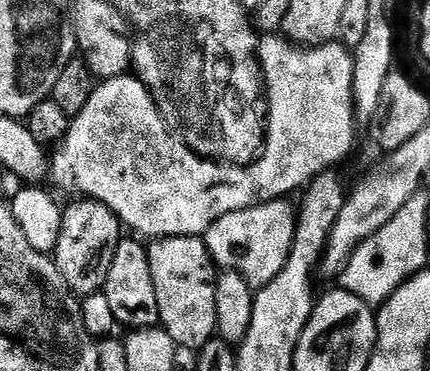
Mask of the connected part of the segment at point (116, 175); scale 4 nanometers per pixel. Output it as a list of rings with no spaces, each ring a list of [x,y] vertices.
[[[275,34],[261,35],[256,52],[257,62],[261,64],[261,77],[267,100],[267,130],[265,132],[265,145],[261,149],[261,154],[253,162],[245,167],[235,167],[215,163],[211,159],[203,159],[200,155],[195,154],[186,143],[181,142],[180,138],[171,130],[169,124],[165,122],[165,118],[159,113],[159,109],[155,105],[151,93],[143,85],[143,81],[138,79],[136,74],[126,73],[114,79],[98,82],[91,93],[91,101],[87,101],[87,105],[83,105],[79,114],[72,116],[69,131],[65,134],[64,139],[56,144],[57,152],[54,154],[52,152],[51,155],[49,165],[51,183],[53,179],[54,185],[58,187],[58,189],[56,188],[58,192],[70,191],[73,197],[94,199],[103,205],[107,205],[107,209],[116,213],[118,219],[128,230],[129,227],[133,230],[130,232],[136,233],[149,241],[166,239],[176,235],[204,236],[209,227],[215,225],[215,221],[219,221],[219,217],[227,217],[227,213],[235,213],[239,209],[254,207],[257,203],[270,203],[273,199],[285,199],[289,197],[292,191],[298,190],[297,192],[300,192],[308,187],[309,182],[315,176],[336,168],[338,166],[336,163],[343,162],[352,153],[353,142],[357,139],[359,124],[353,105],[353,51],[340,41],[325,43],[322,47],[298,47],[296,43],[289,42],[280,34]]]

